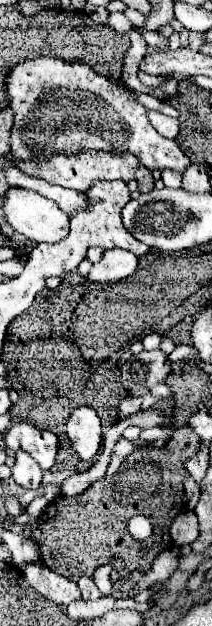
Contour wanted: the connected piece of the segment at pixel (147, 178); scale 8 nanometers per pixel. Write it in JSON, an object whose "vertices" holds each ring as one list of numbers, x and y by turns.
{"vertices":[[82,150,76,154,52,154,52,156,44,156,38,160,24,160,16,164,26,176,32,178,42,178,48,184,60,184,64,188,72,188,72,190,88,190,94,186,94,182,98,180,122,180,122,182,130,182,136,180,138,182,138,192,140,194,148,194,154,188,154,178,152,172,140,164,138,158,134,158,128,152,94,152,94,150]]}

